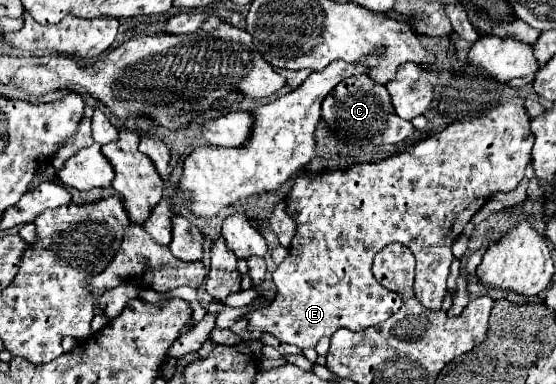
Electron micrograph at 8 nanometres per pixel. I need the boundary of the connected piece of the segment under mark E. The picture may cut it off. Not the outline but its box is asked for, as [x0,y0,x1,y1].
[247,96,533,350]

